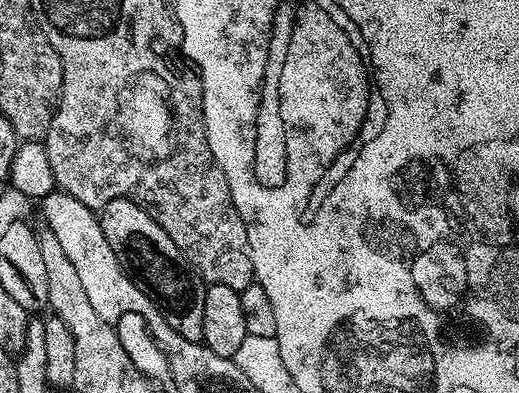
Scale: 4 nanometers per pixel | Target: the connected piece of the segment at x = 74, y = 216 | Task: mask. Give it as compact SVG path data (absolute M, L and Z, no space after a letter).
M54 191L46 197L40 198L41 217L44 228L50 229L59 239L59 247L63 247L67 259L75 263L75 272L86 289L87 299L91 307L98 312L99 317L105 322L114 325L124 313L137 312L145 319L148 329L154 328L155 320L160 317L158 308L154 301L148 299L130 279L127 272L121 268L115 251L103 235L100 218L94 210L87 208L79 199L75 199L70 193Z

